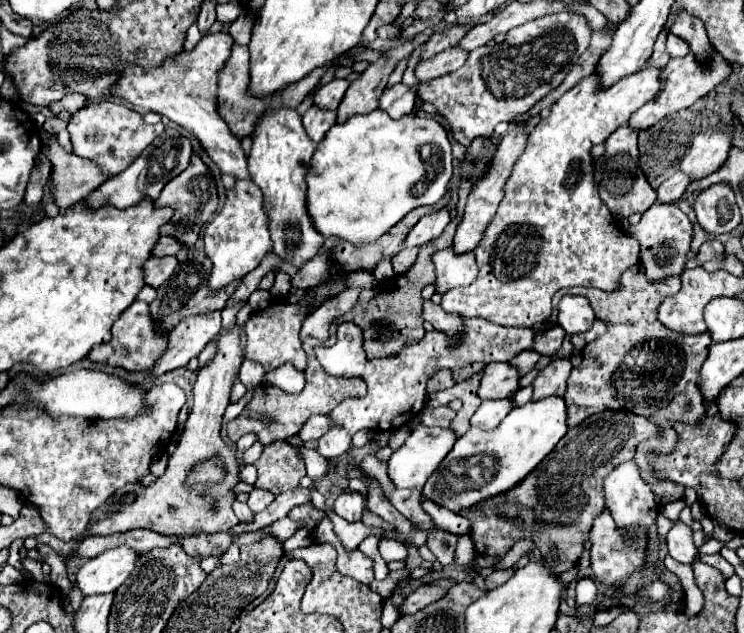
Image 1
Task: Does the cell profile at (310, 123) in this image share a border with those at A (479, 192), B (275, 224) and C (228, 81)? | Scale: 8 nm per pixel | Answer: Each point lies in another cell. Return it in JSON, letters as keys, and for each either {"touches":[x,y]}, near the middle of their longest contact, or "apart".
{"A":"apart","B":{"touches":[306,133]},"C":"apart"}

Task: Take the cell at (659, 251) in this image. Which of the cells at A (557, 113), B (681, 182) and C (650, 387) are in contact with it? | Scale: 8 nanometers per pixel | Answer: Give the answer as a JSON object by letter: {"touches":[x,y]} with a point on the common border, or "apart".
{"A":{"touches":[637,243]},"B":{"touches":[664,203]},"C":{"touches":[655,282]}}

